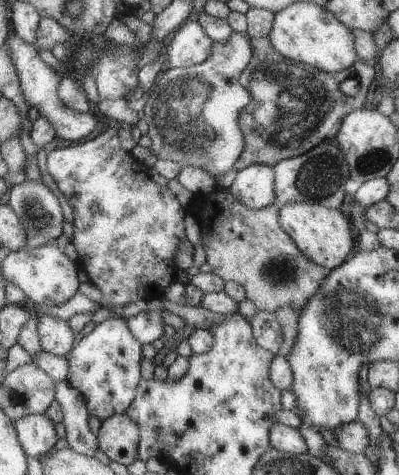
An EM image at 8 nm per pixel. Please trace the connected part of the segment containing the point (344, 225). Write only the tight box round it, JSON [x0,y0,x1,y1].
[279,203,354,271]

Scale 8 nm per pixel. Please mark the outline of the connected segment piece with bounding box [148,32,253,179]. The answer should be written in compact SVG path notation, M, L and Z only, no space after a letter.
M234 32L226 42L214 42L212 44L212 52L210 52L210 56L206 58L205 62L190 67L169 68L166 66L161 72L158 76L158 84L156 84L158 90L164 90L164 86L166 86L166 90L172 90L172 82L174 82L176 88L182 86L184 90L186 88L188 90L202 90L202 84L208 84L210 92L208 92L208 98L204 100L208 110L206 110L204 116L206 116L206 122L214 128L216 138L212 140L210 150L204 150L204 148L178 150L170 144L164 144L162 134L156 130L156 126L149 126L148 136L152 140L151 150L158 156L158 159L169 159L178 162L181 167L198 167L206 170L215 179L226 174L234 167L245 148L244 134L240 130L238 118L241 111L250 103L252 96L240 83L240 76L253 56L252 41L253 39L249 38L247 34Z

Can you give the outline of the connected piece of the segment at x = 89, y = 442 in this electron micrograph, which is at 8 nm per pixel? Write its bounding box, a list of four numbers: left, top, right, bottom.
[54,379,99,457]

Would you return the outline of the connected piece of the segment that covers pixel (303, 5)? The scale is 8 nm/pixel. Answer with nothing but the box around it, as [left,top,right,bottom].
[269,1,357,74]

